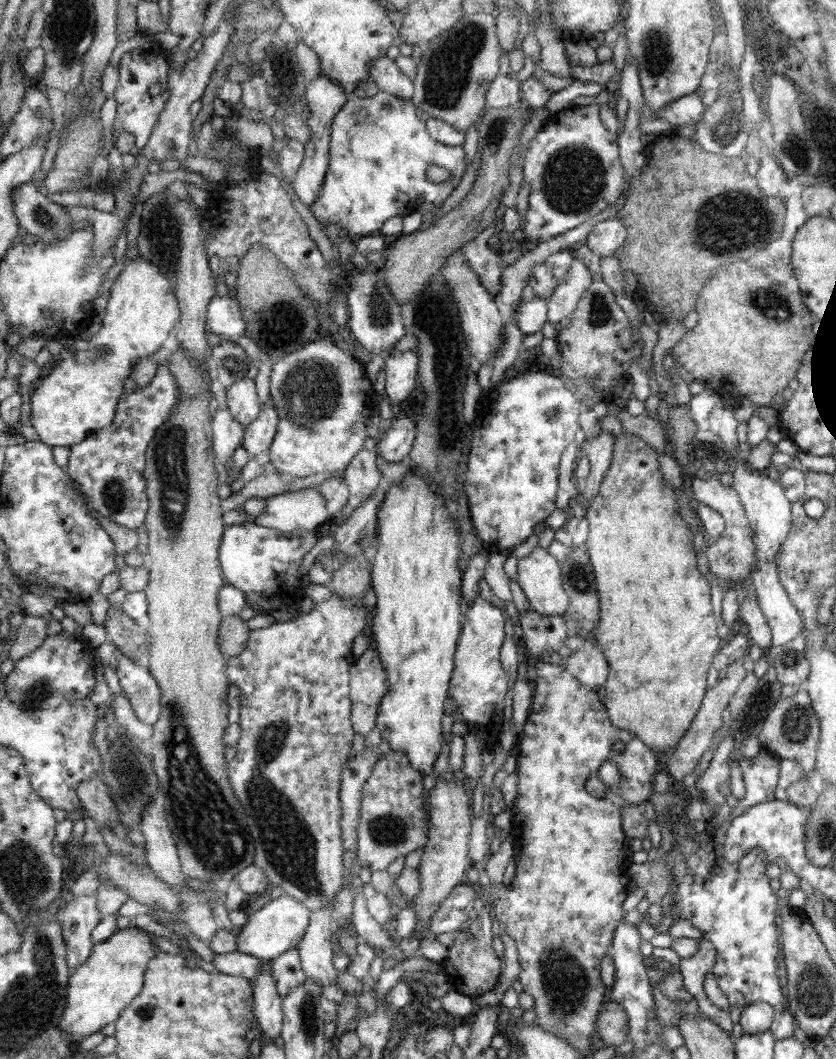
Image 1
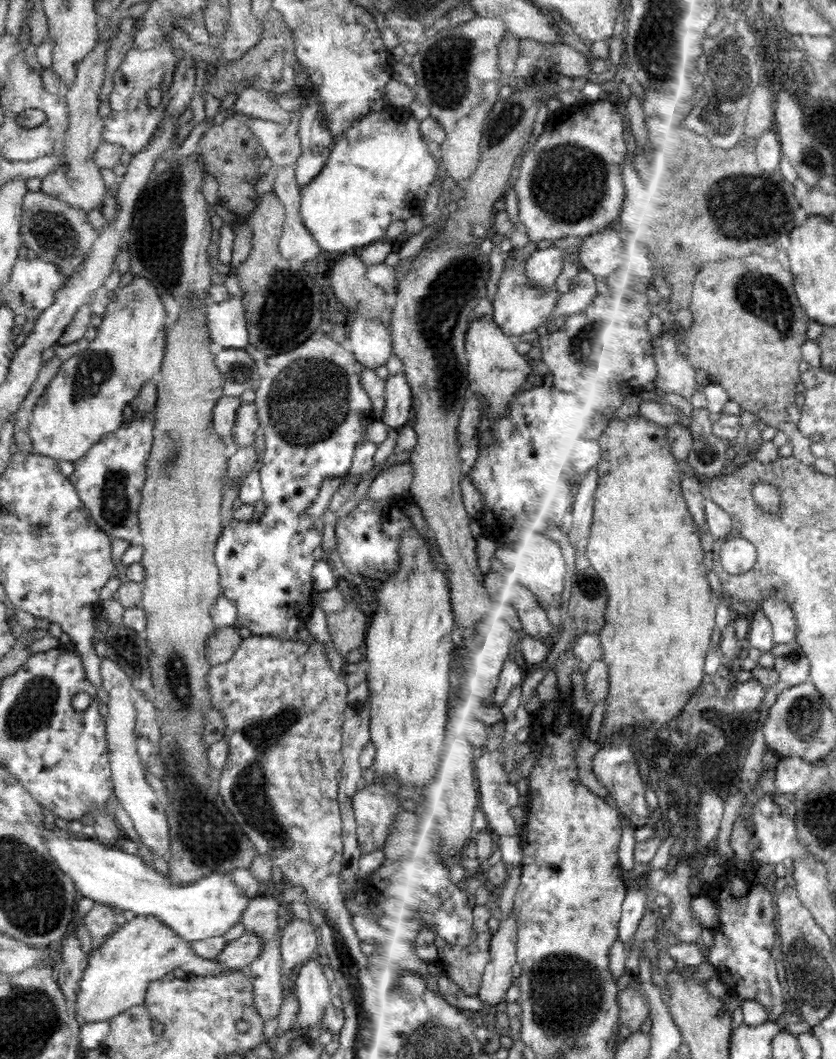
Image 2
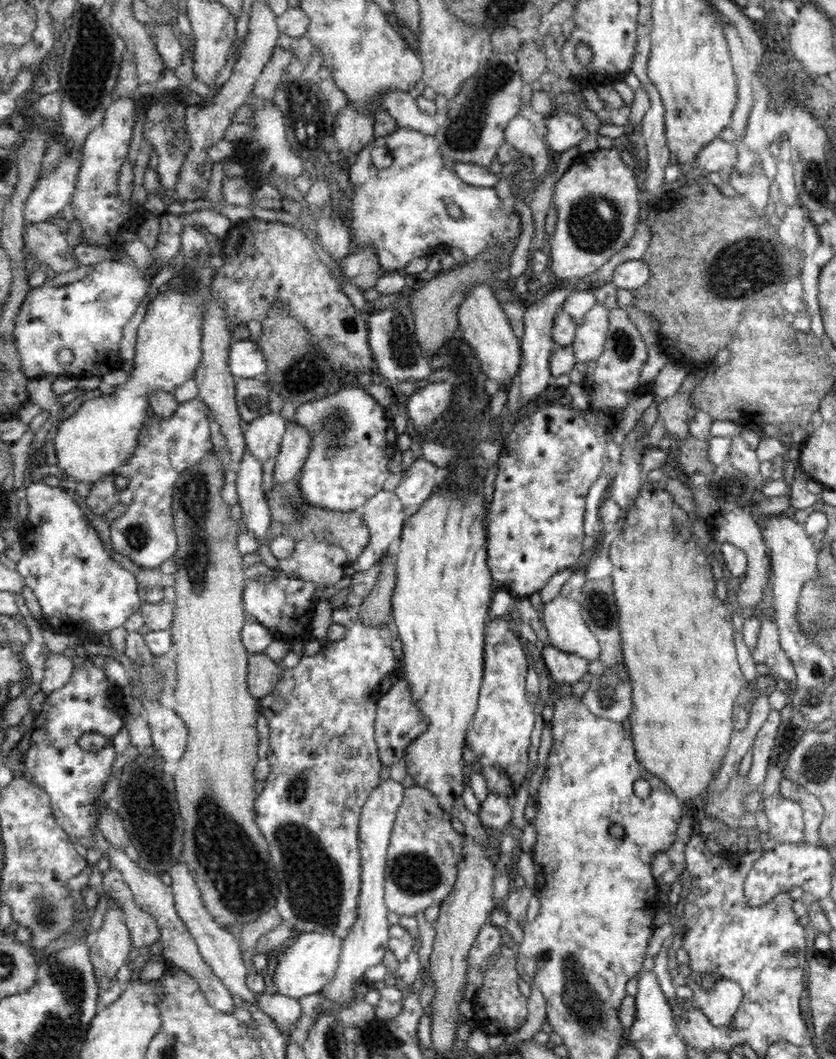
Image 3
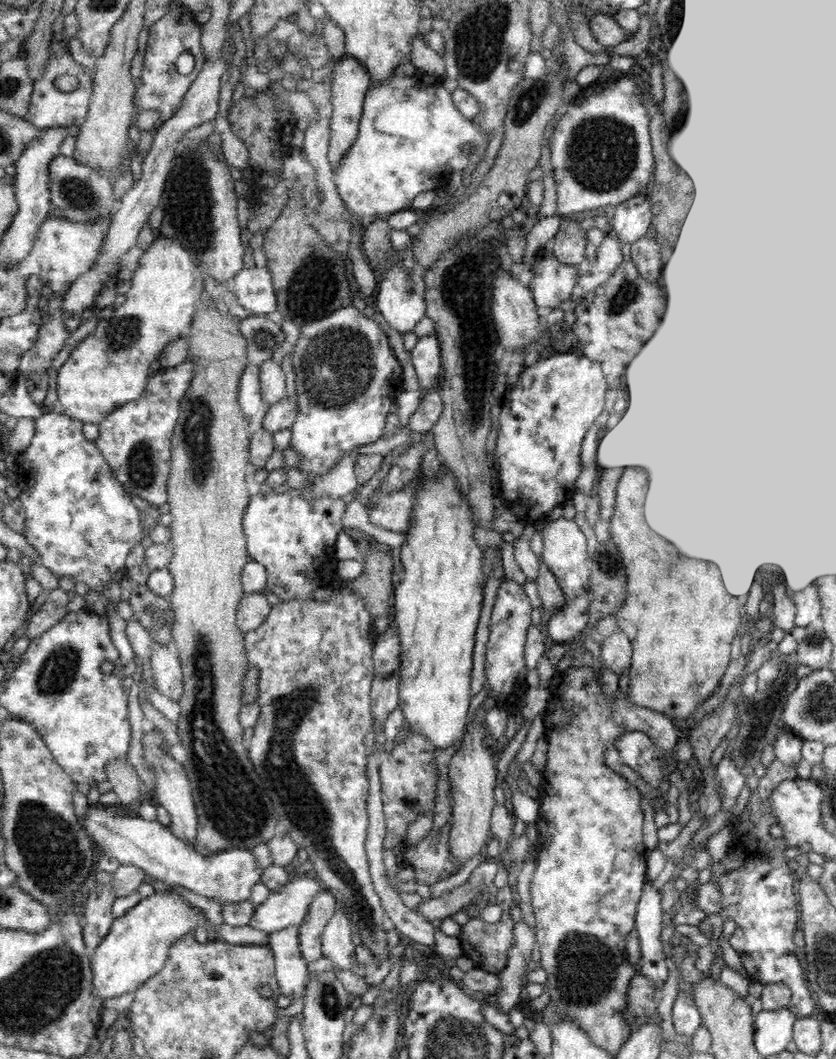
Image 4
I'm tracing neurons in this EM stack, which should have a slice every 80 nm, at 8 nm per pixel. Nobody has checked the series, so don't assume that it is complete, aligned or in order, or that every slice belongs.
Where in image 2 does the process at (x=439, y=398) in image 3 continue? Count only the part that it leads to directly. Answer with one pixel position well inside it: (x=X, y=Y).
(x=400, y=400)

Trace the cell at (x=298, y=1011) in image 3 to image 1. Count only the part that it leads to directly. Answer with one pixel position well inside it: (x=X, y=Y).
(x=238, y=964)

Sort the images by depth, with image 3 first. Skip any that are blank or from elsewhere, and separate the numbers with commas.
3, 1, 4, 2

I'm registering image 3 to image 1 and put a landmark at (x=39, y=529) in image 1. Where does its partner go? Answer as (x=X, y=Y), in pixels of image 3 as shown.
(x=63, y=570)

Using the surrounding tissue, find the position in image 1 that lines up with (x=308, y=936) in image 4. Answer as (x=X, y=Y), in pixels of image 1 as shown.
(x=286, y=962)

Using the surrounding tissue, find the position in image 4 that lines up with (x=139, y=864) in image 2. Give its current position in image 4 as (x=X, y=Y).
(x=163, y=831)

